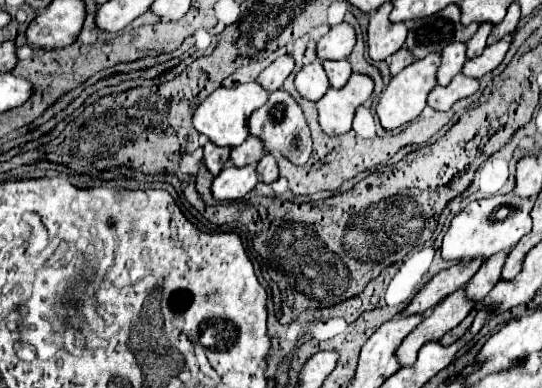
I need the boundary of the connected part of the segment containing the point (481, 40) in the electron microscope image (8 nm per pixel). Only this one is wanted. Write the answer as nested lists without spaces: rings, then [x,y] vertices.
[[[490,22],[480,24],[478,32],[468,40],[468,52],[466,52],[466,56],[468,56],[468,58],[480,56],[480,54],[484,52],[484,48],[486,48],[486,38],[488,38],[488,34],[490,34],[490,30],[492,30],[492,28],[494,28],[494,26],[492,26]]]

